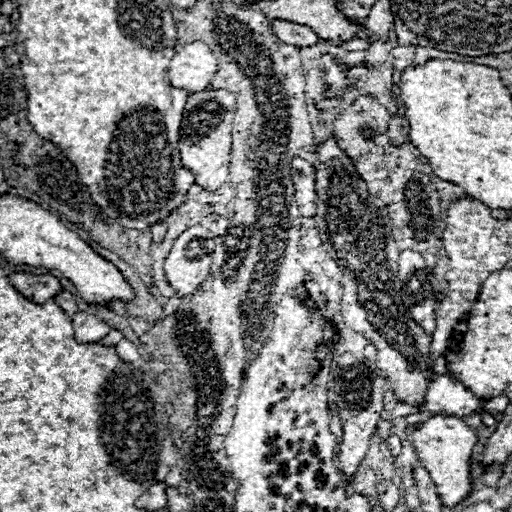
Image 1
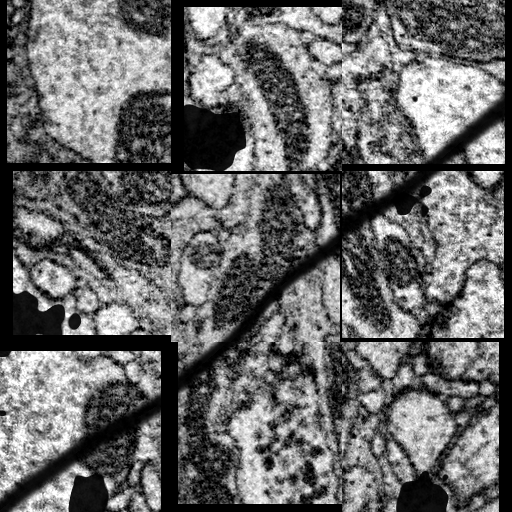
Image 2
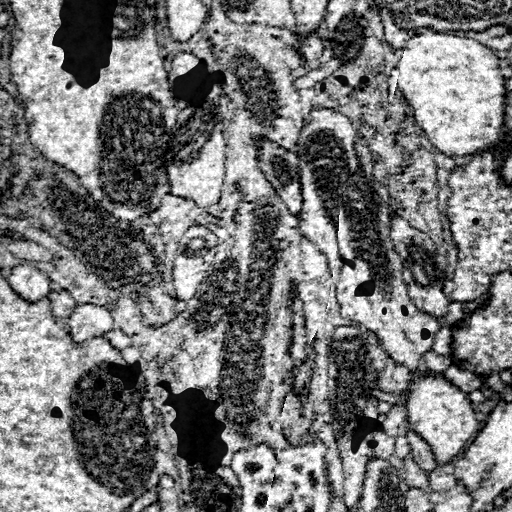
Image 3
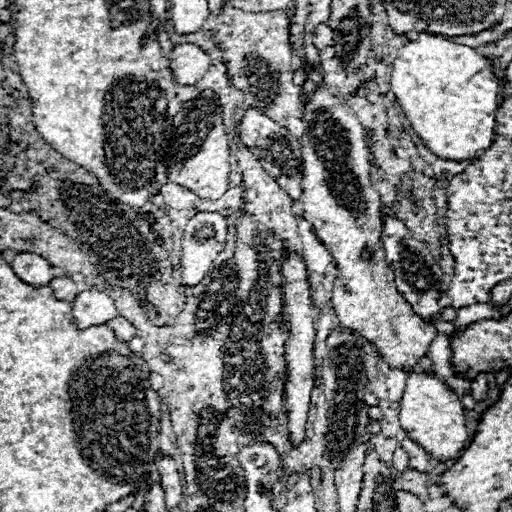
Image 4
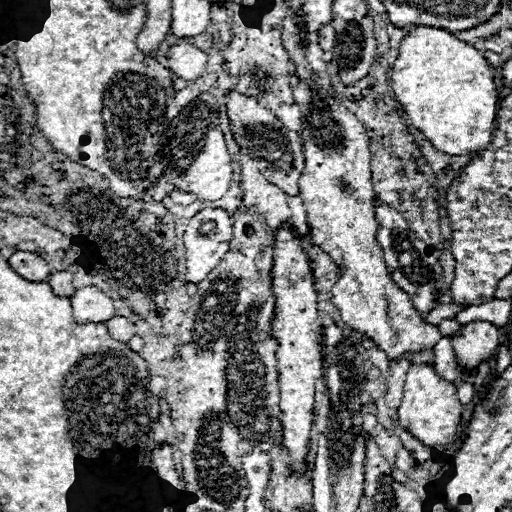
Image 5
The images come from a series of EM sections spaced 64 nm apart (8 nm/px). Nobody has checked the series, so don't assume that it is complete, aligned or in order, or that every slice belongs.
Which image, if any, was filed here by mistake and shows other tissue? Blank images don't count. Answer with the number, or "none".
none

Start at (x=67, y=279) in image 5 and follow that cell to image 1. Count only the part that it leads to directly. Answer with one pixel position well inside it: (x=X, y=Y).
(x=66, y=300)

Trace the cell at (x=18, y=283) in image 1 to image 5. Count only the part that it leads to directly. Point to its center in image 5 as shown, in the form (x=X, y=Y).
(x=29, y=264)

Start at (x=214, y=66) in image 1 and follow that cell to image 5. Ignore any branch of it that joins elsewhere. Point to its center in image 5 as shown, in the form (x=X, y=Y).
(x=187, y=62)

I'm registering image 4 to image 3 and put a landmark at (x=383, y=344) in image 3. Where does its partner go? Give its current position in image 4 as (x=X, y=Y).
(x=379, y=354)

